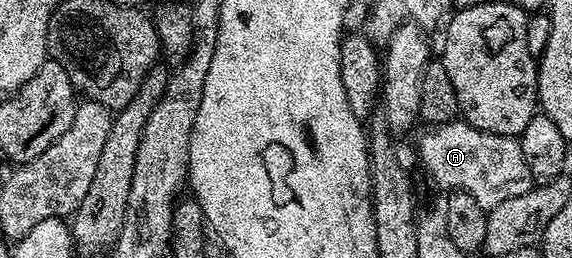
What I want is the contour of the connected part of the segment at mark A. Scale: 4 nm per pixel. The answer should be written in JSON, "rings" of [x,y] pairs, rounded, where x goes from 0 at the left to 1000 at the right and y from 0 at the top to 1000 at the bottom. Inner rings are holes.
{"rings":[[[809,465],[760,484],[745,512],[731,558],[731,605],[753,698],[766,725],[776,729],[776,740],[816,744],[832,771],[832,783],[837,783],[843,806],[855,814],[871,798],[874,783],[885,783],[888,767],[927,744],[934,721],[928,663],[916,624],[911,554],[900,531],[839,508],[837,496],[829,496]]]}

